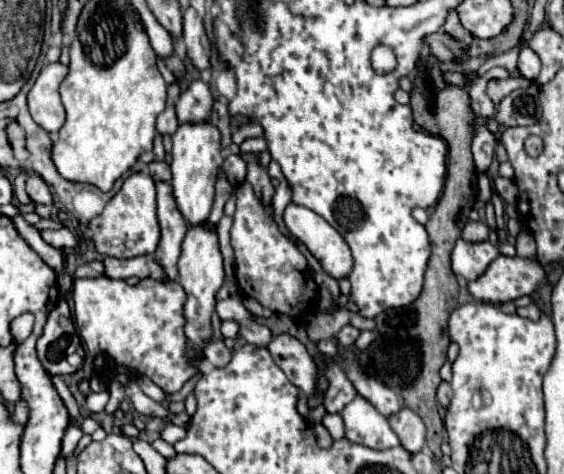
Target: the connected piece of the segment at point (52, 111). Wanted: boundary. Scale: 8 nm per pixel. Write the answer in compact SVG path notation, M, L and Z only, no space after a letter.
M61 62L45 64L27 96L33 120L49 134L59 132L65 120L65 110L59 100L59 84L67 76L67 72L69 68Z

